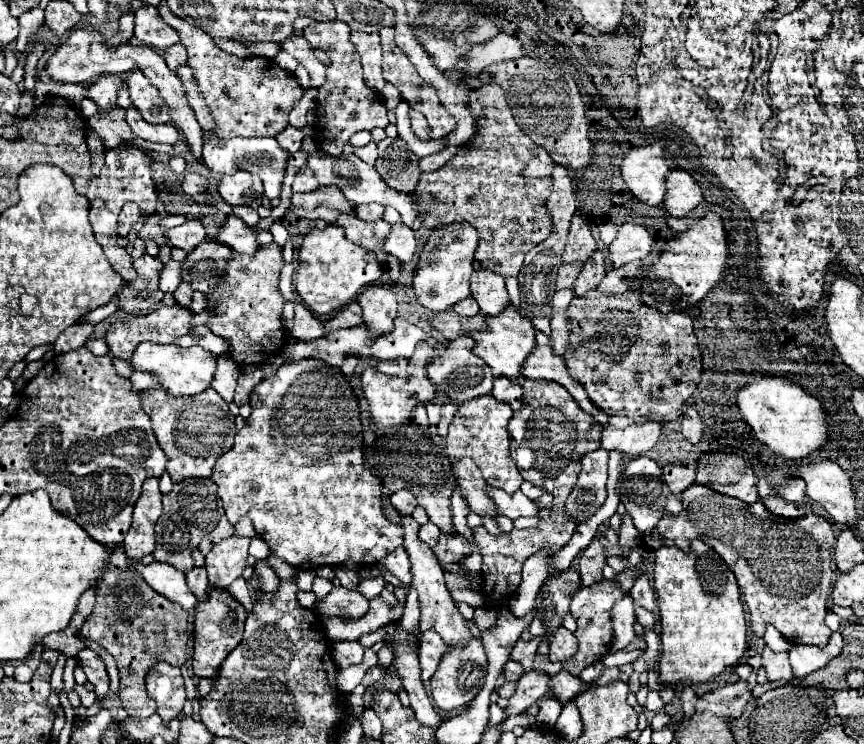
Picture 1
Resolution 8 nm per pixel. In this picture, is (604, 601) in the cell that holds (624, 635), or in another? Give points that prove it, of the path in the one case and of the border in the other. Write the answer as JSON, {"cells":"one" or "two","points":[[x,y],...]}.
{"cells":"two","points":[[611,650],[614,638],[612,609],[615,608],[616,603],[630,596]]}

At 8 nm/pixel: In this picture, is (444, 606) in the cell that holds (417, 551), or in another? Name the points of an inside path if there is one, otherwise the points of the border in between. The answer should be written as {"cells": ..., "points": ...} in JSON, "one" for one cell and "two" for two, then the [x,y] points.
{"cells":"one","points":[[436,595]]}

